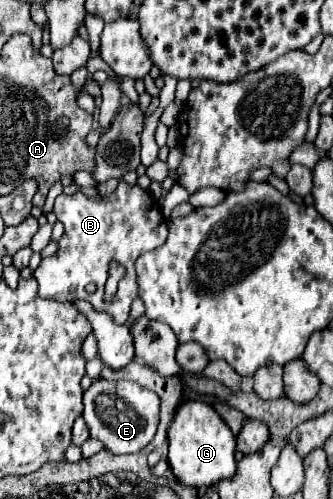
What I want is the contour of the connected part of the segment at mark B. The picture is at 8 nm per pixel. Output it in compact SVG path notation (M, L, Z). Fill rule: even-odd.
M121 180L117 190L111 196L105 196L101 202L89 200L83 192L77 192L73 196L61 194L55 200L53 212L65 226L65 234L59 240L57 256L41 260L39 268L33 272L39 284L39 298L55 302L87 300L95 310L111 314L117 324L125 324L131 312L131 302L137 296L135 260L143 252L151 252L163 246L167 238L167 222L163 220L157 202L147 190L129 186ZM111 260L117 260L127 270L127 274L119 282L115 298L111 302L105 302L103 286L107 280L107 264ZM91 286L95 286L95 292Z

